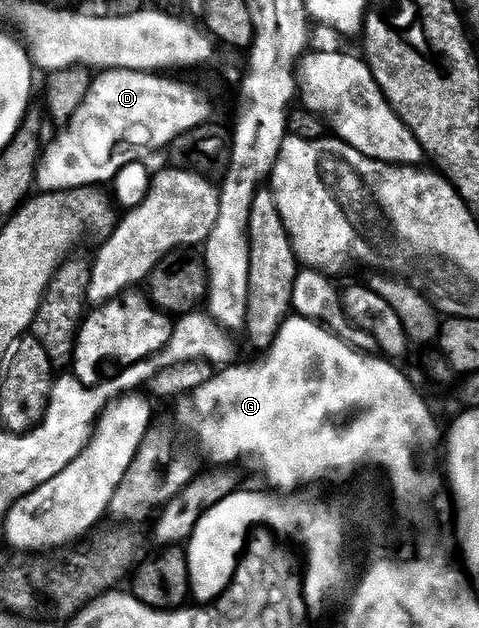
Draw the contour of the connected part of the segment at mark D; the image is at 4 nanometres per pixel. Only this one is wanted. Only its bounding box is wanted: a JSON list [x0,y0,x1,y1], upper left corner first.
[36,68,162,192]

